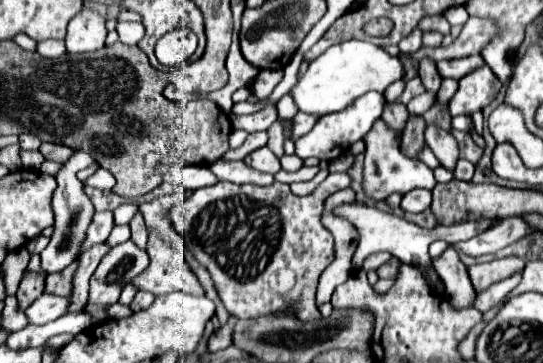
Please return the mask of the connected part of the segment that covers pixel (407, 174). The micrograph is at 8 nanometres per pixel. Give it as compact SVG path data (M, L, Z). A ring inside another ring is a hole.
M376 120L372 130L364 136L366 142L366 158L362 168L362 188L364 194L372 200L386 200L390 194L406 194L414 188L428 188L432 190L436 186L436 178L432 174L432 168L428 168L418 158L408 158L400 152L400 142L396 138L396 132L390 130L382 120Z

